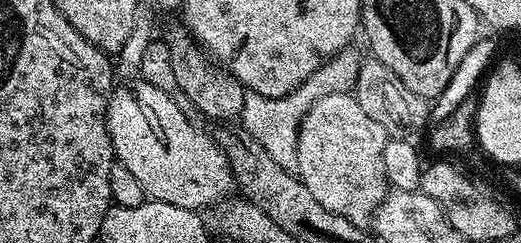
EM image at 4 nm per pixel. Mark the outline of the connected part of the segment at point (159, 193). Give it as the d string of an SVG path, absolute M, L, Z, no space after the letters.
M140 79L134 80L132 84L121 84L109 94L105 108L105 126L116 164L127 167L127 171L139 179L139 187L143 187L146 198L194 211L201 211L204 205L213 207L226 200L232 194L229 192L234 192L235 189L233 173L216 140L210 134L208 137L203 130L196 129L189 122L188 115L173 102L176 100L170 94L159 91L159 87L151 87L151 83Z

